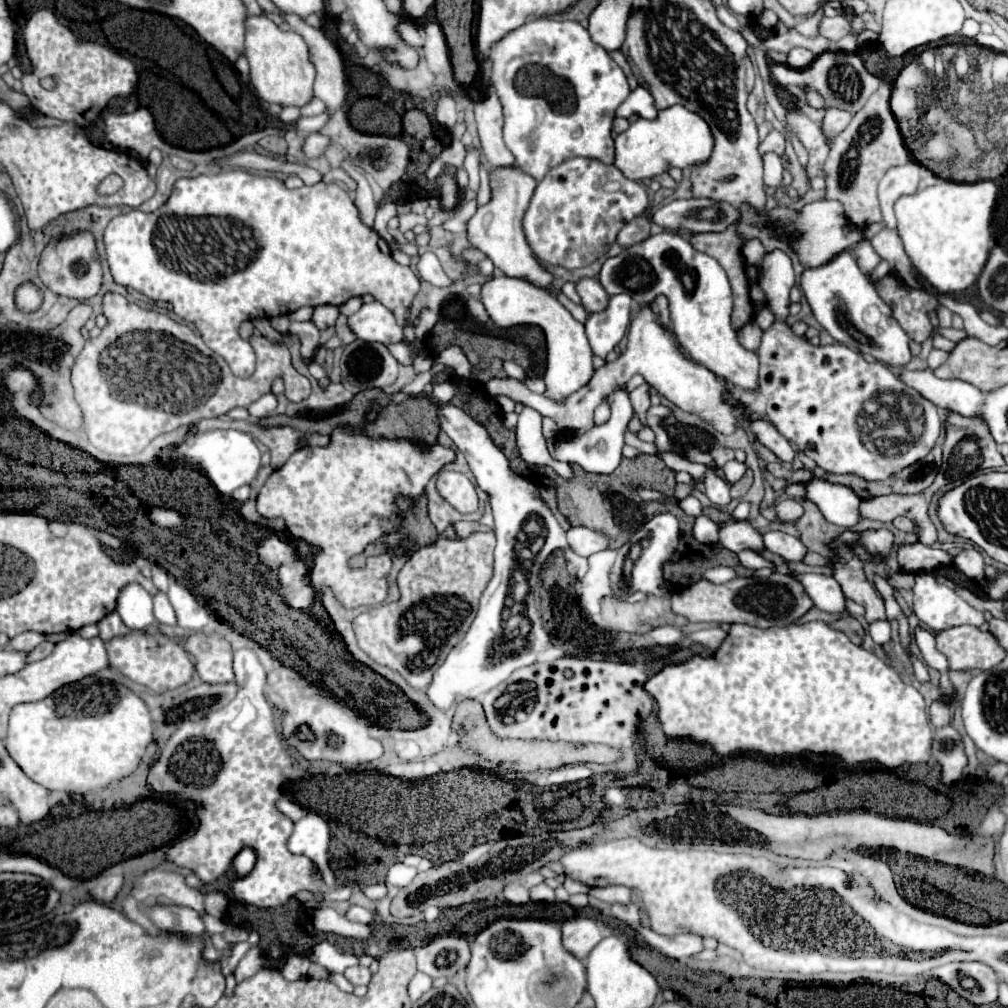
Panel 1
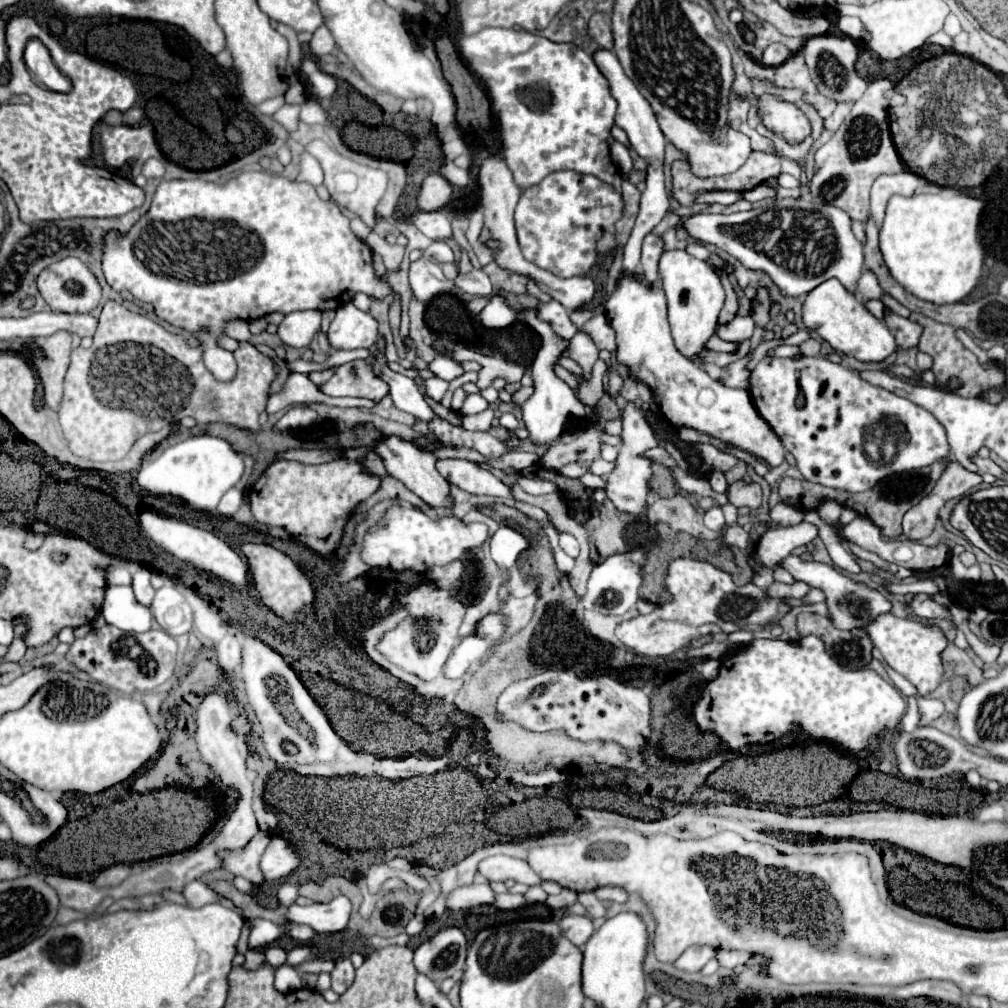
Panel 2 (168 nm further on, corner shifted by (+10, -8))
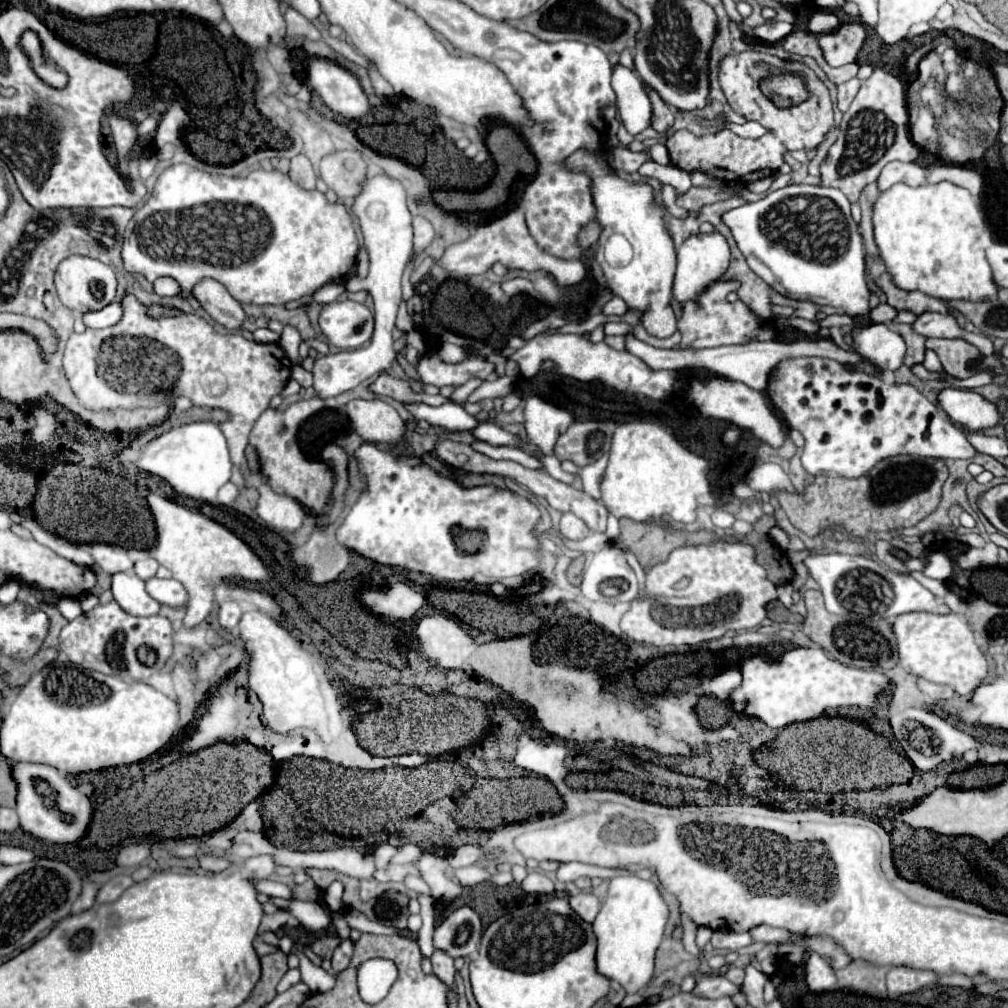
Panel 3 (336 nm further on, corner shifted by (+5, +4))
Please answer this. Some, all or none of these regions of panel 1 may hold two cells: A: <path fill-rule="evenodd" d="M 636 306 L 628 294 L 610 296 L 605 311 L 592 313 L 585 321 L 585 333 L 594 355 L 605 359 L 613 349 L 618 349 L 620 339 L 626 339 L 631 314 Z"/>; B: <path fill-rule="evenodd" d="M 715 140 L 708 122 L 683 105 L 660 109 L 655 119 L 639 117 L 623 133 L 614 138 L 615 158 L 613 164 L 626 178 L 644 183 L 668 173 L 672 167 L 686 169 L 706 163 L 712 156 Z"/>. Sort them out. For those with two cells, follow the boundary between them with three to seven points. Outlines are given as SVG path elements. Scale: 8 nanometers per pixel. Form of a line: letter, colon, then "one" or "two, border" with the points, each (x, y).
A: one
B: one

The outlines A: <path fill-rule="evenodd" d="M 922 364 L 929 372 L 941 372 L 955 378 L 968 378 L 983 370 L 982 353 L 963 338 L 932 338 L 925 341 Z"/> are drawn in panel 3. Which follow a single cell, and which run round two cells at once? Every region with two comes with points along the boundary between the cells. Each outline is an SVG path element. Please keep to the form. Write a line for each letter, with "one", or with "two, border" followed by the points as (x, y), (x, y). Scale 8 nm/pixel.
A: two, border (926, 349), (930, 348), (937, 355), (944, 372)

